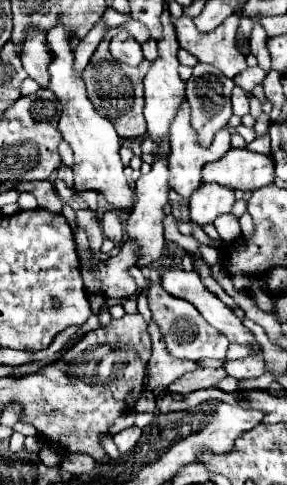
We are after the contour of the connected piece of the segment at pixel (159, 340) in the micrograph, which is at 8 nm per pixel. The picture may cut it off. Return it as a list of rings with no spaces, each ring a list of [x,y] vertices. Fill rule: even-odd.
[[[152,320],[148,324],[148,332],[153,339],[153,355],[149,359],[149,367],[147,367],[147,389],[159,389],[159,387],[167,387],[171,385],[175,379],[179,379],[183,373],[189,373],[197,367],[195,361],[181,361],[181,359],[173,359],[163,343],[163,336],[159,333],[159,327]]]

